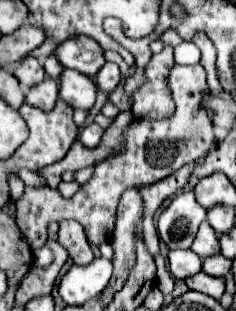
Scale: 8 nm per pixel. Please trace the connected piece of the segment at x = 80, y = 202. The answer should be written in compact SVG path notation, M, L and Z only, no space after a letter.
M200 63L196 65L174 65L168 77L168 87L176 103L176 111L166 119L134 119L122 133L124 147L118 155L94 165L94 173L88 183L84 183L72 199L62 199L56 189L50 187L26 187L22 197L16 199L16 223L24 233L24 239L32 249L46 243L46 227L50 221L74 219L78 221L88 237L90 245L102 245L110 241L116 223L116 205L124 189L148 185L176 173L180 167L202 159L214 145L214 125L212 109L204 105L204 95L210 93L206 83L206 73Z

